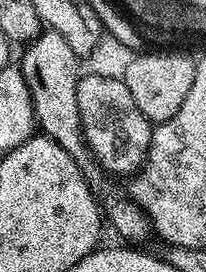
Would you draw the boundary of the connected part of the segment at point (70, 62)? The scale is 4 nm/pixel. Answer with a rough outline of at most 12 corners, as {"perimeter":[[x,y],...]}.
{"perimeter":[[45,30],[19,61],[37,128],[79,166],[122,241],[154,235],[148,216],[87,146],[79,57]]}

